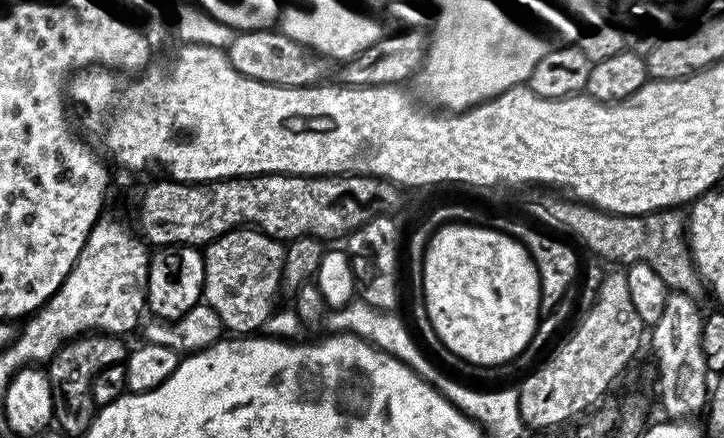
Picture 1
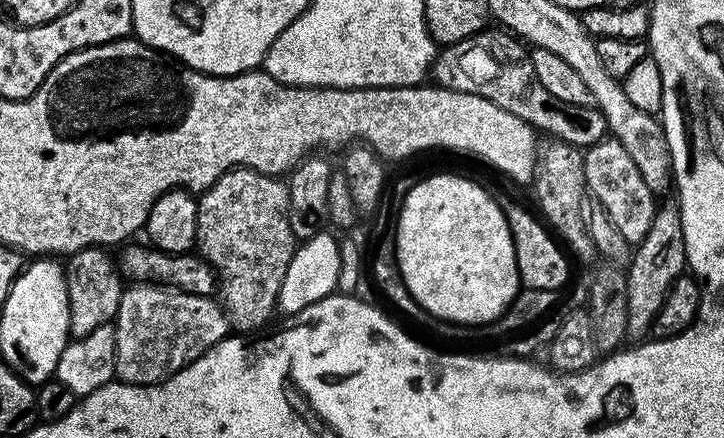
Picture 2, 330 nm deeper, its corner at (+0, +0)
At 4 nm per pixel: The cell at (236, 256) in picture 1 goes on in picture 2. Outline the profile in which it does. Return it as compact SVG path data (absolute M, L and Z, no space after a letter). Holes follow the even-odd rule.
M233 168L201 193L196 217L196 248L217 273L221 307L239 333L250 334L275 314L286 270L298 247L290 229L288 187L277 177Z

